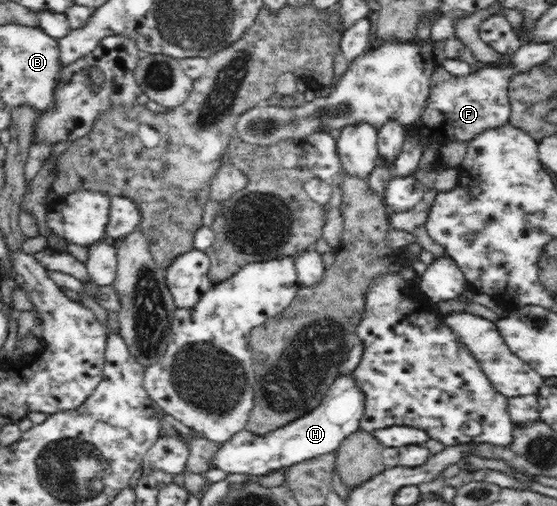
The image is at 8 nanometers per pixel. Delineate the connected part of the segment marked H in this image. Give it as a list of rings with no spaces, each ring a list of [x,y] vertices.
[[[353,372],[339,374],[326,392],[319,406],[284,427],[269,431],[264,436],[247,429],[236,433],[213,455],[211,468],[219,468],[228,474],[263,476],[317,456],[335,453],[341,442],[359,429],[365,413],[366,395],[357,385]]]

